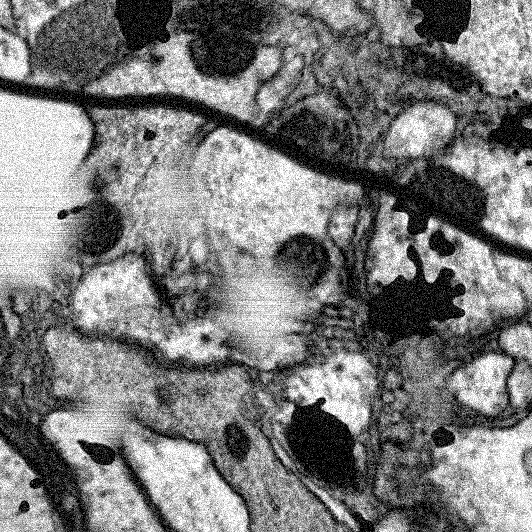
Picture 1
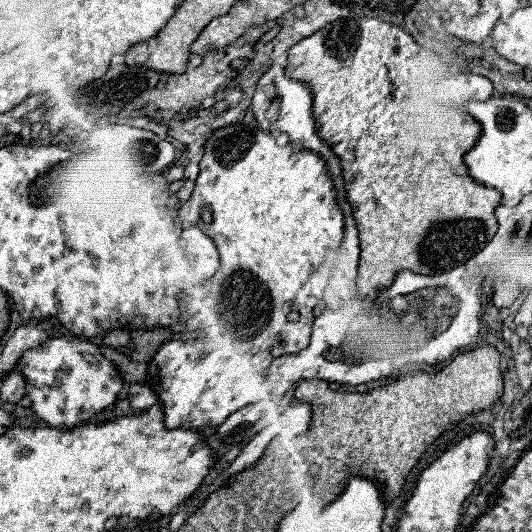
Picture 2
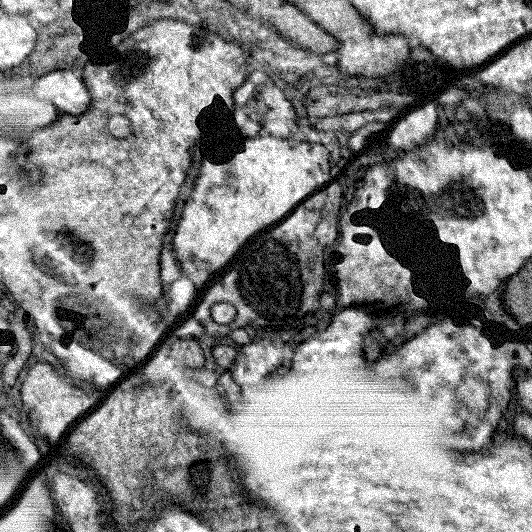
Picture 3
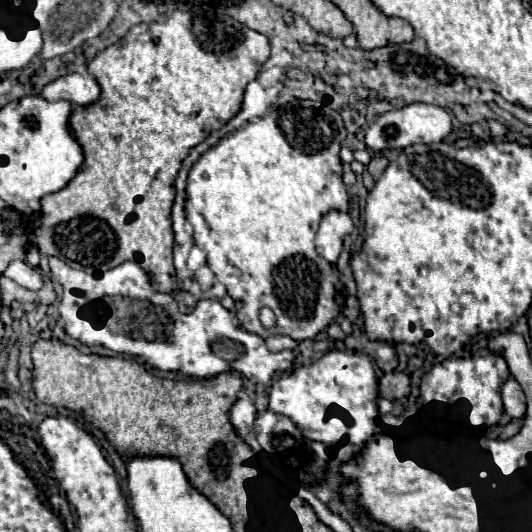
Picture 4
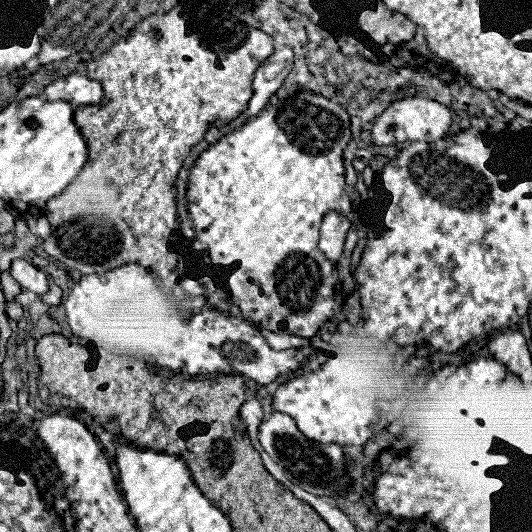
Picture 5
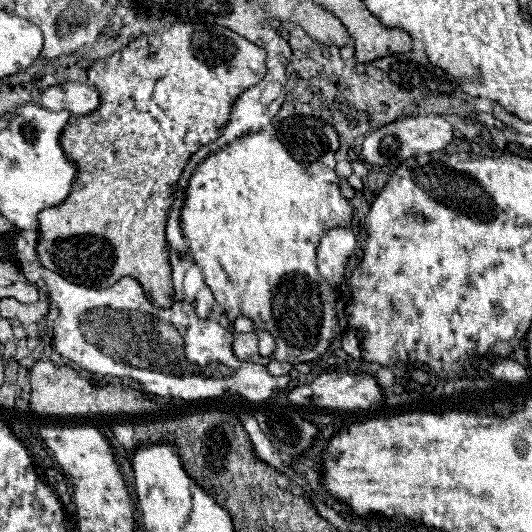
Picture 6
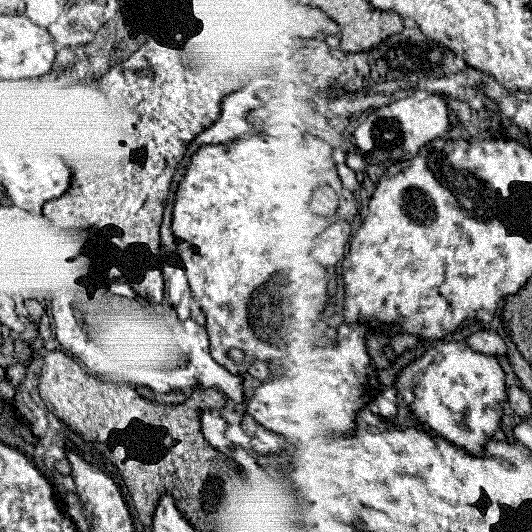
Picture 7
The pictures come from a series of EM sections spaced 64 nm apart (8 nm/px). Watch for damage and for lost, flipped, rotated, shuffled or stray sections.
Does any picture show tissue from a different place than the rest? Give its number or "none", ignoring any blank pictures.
none

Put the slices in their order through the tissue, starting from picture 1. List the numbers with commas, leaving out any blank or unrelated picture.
1, 5, 4, 6, 2, 7, 3

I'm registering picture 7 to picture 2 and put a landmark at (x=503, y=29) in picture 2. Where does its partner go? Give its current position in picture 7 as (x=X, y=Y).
(x=44, y=40)

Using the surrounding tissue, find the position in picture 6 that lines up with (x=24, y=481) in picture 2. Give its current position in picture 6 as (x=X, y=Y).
(x=514, y=477)

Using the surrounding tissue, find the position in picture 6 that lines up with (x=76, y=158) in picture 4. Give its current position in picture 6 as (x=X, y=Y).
(x=77, y=171)

